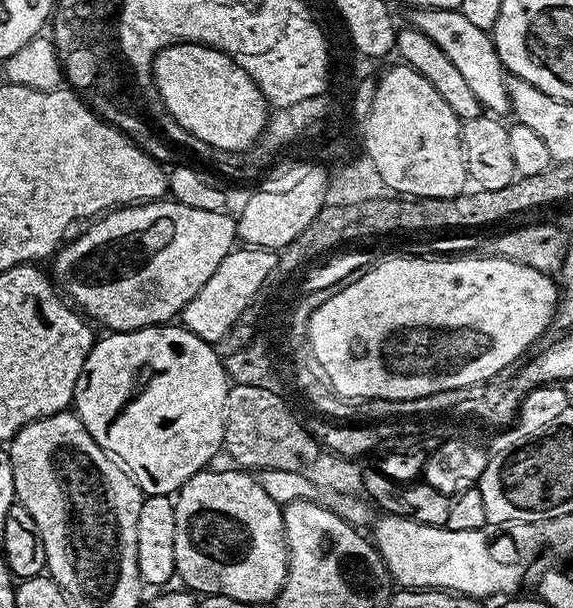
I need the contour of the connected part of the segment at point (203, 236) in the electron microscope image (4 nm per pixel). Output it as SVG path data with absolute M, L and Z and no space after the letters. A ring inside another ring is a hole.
M169 197L154 199L152 203L134 203L131 207L115 207L86 227L89 228L78 239L70 238L52 256L51 275L56 286L94 324L102 323L110 332L138 331L176 320L187 301L207 285L211 273L219 269L219 261L223 261L238 242L237 221L232 214L191 209L191 205L183 205Z

